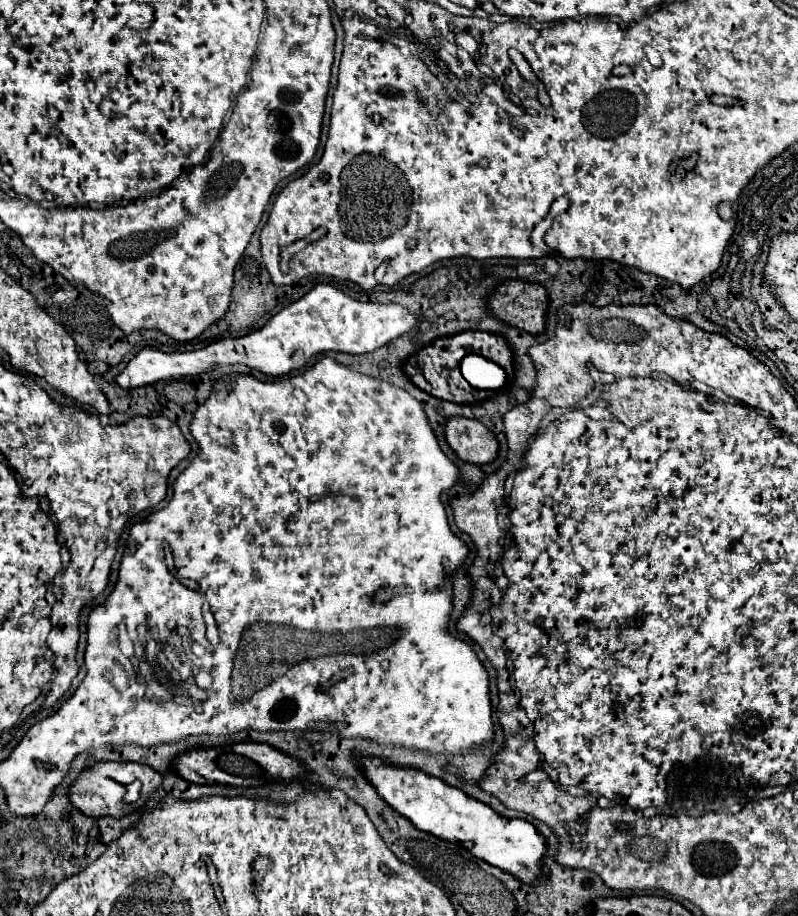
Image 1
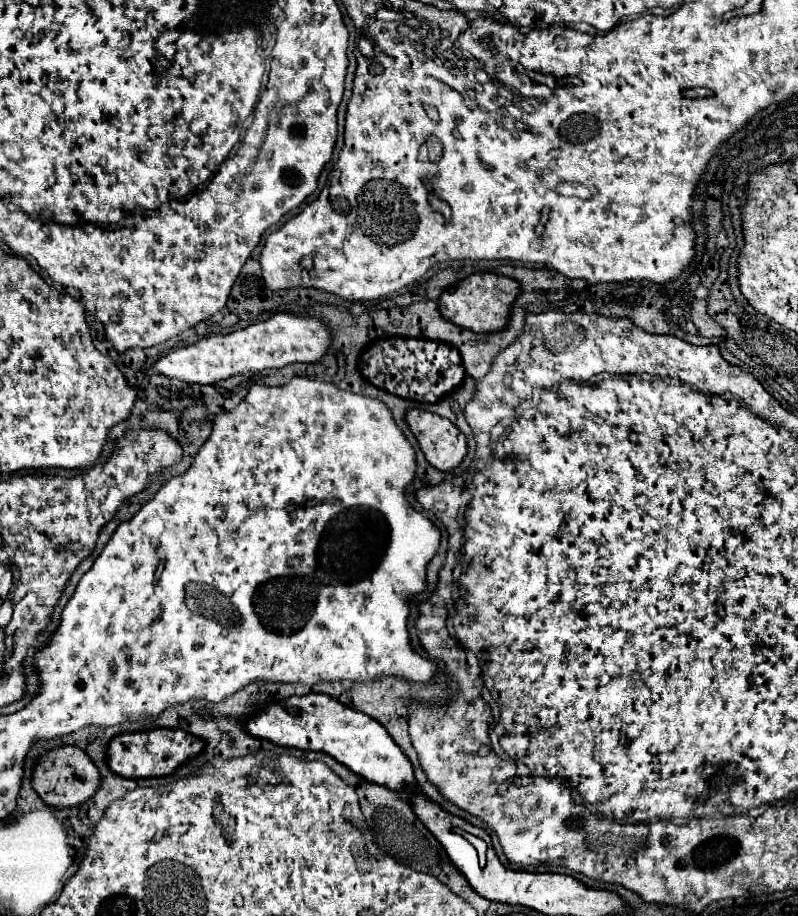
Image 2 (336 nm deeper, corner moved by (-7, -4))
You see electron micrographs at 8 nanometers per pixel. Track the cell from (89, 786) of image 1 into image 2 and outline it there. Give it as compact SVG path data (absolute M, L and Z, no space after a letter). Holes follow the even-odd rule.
M64 745L64 747L56 747L48 753L44 753L32 771L32 787L34 791L40 795L40 799L52 807L64 805L64 807L72 807L72 805L80 805L86 799L90 799L96 789L100 785L100 775L98 769L94 767L94 763L90 761L90 757L72 747L72 745Z

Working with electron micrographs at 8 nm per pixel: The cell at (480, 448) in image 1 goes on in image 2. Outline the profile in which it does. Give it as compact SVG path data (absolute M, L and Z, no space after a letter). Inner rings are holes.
M408 409L404 421L432 467L450 471L460 465L466 455L466 437L454 423L422 409Z

